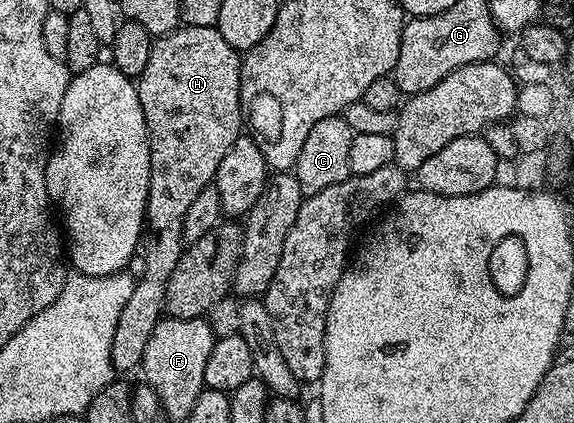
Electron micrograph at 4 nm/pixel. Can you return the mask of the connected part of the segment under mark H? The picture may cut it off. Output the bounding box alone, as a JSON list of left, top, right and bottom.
[111,26,245,373]

